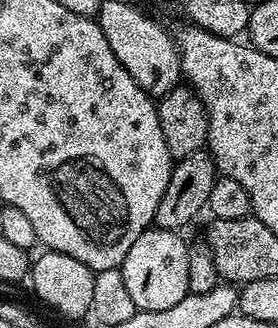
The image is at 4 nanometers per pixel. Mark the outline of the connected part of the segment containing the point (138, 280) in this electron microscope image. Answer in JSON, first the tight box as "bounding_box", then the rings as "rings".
{"bounding_box":[118,228,189,312],"rings":[[[149,228],[138,236],[138,240],[134,240],[134,244],[130,244],[130,252],[126,252],[118,268],[122,272],[122,280],[126,280],[126,288],[130,288],[130,297],[137,310],[162,312],[162,308],[174,308],[178,300],[187,296],[189,243],[183,242],[180,237],[174,230]]]}

